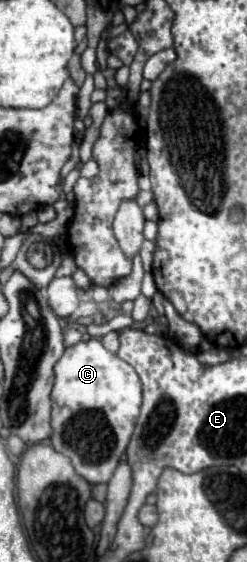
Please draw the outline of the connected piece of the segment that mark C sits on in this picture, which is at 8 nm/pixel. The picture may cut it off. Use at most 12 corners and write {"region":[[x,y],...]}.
{"region":[[100,339],[54,365],[50,445],[108,483],[140,377]]}

